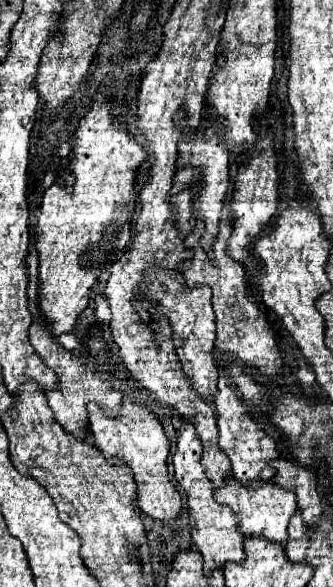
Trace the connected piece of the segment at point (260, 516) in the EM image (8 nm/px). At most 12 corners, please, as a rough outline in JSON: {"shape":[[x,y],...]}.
{"shape":[[274,483],[214,489],[244,537],[284,545],[296,495]]}

